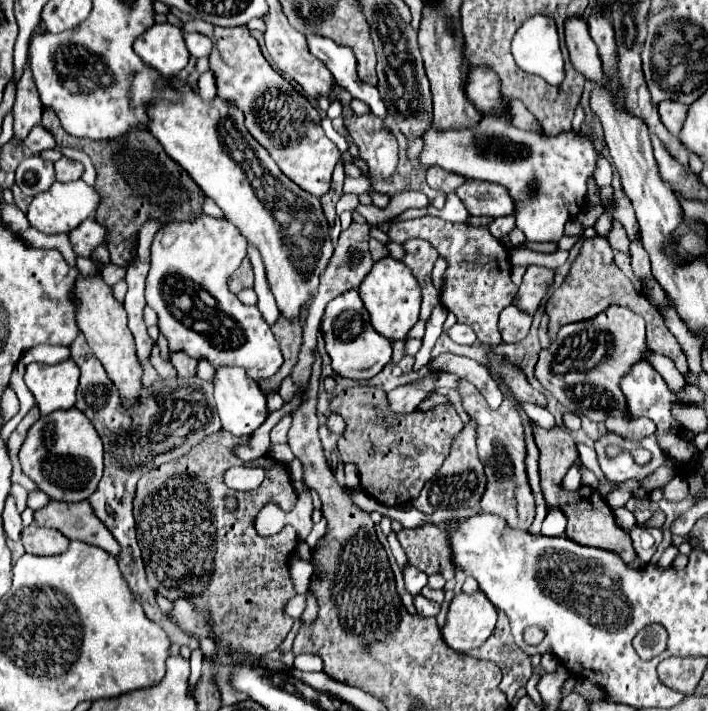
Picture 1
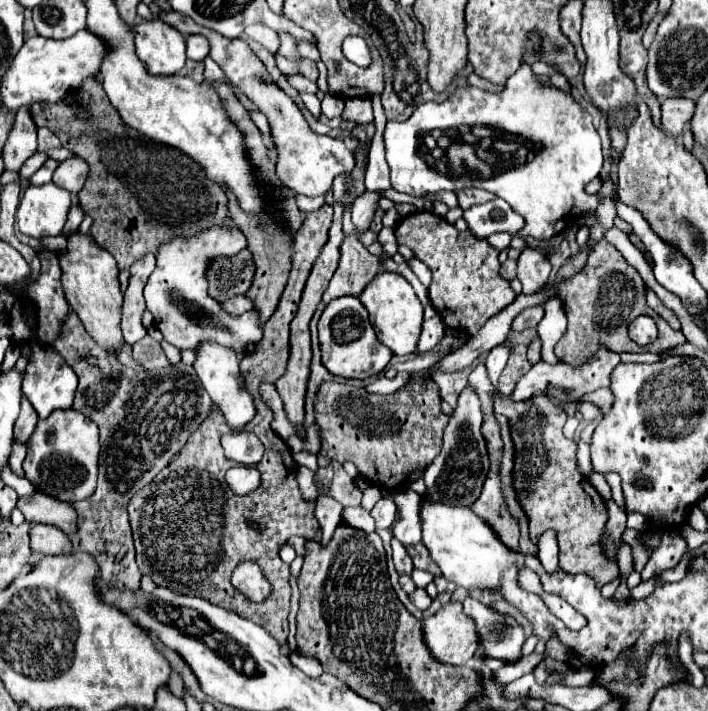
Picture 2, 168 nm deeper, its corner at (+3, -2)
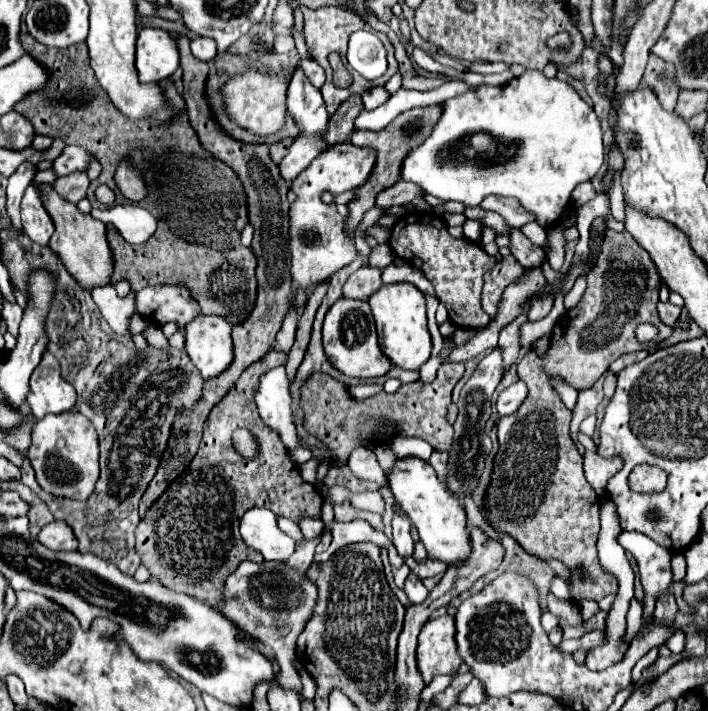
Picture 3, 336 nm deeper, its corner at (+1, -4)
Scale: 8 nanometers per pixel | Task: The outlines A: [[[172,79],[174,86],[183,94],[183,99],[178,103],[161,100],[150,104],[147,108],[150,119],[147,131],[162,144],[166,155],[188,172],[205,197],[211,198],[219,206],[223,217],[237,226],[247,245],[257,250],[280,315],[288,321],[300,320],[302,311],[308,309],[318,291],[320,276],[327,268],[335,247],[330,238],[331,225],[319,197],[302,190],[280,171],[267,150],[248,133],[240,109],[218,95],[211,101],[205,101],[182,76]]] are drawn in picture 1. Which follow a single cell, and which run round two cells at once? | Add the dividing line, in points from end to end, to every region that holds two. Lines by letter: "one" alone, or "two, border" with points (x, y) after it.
A: one

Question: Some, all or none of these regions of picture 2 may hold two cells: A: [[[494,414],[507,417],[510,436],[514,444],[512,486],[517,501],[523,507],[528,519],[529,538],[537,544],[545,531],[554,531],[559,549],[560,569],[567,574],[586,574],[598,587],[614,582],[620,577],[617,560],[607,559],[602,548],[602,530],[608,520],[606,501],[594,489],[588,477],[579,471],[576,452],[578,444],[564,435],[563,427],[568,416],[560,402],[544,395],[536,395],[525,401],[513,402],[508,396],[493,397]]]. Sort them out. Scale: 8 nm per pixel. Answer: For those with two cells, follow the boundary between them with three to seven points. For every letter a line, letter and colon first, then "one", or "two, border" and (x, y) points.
A: one

